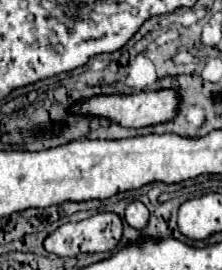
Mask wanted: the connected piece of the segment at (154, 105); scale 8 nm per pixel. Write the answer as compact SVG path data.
M159 90L159 92L139 92L139 94L123 94L123 96L93 96L85 102L73 104L73 112L77 114L93 114L113 118L117 124L127 128L143 128L159 122L167 122L177 114L179 94L175 90Z

